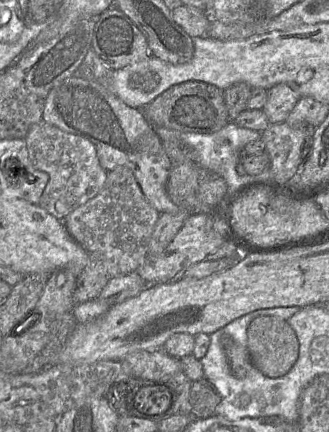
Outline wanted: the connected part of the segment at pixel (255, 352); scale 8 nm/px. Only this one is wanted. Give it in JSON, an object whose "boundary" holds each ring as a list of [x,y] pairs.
{"boundary":[[[258,316],[248,326],[247,347],[255,368],[269,378],[285,376],[299,356],[299,342],[289,324],[276,316]]]}

